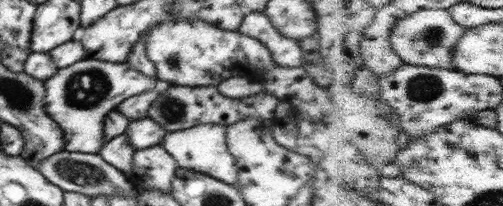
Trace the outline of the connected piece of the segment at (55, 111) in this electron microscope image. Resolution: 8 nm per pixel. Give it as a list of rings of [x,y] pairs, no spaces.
[[[85,58],[72,66],[59,68],[44,81],[44,113],[61,127],[65,142],[63,151],[99,154],[105,146],[104,120],[124,100],[156,86],[157,77],[146,76],[123,62],[108,62]]]

